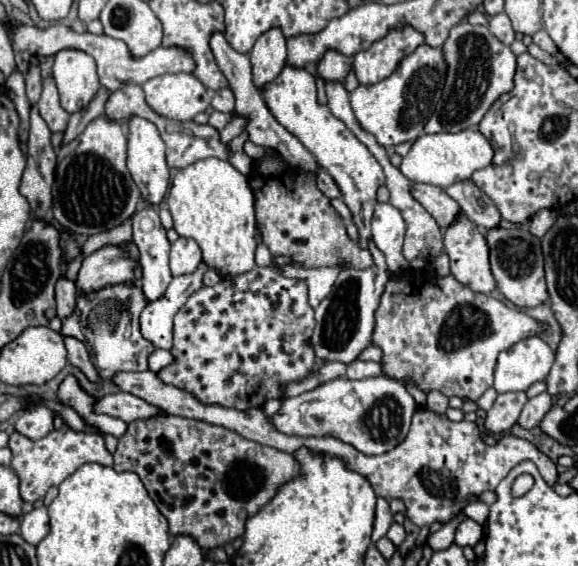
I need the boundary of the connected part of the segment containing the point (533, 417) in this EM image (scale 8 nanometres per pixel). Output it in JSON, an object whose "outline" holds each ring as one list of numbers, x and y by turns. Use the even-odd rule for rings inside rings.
{"outline":[[542,392,542,394,530,398,530,400,526,402,522,414,520,414,518,424,524,426,524,428,534,428,534,426,538,426,538,422,546,416,546,412,550,410,550,406,552,406,552,396,550,396,548,392]]}

